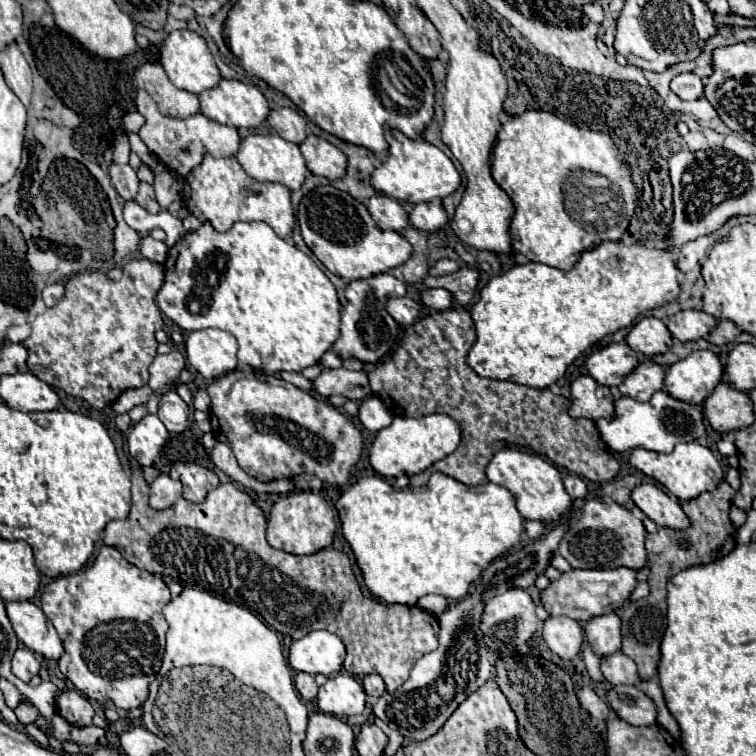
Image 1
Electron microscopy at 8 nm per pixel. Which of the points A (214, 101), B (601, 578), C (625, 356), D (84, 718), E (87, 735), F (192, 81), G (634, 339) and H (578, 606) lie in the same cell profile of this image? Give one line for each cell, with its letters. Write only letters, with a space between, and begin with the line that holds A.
A
B H
C
D
E
F
G

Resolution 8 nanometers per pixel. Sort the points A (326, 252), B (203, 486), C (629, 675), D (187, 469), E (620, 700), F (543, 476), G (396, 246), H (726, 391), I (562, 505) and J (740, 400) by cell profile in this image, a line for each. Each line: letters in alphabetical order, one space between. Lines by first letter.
A G
B D
C
E
F I
H J

